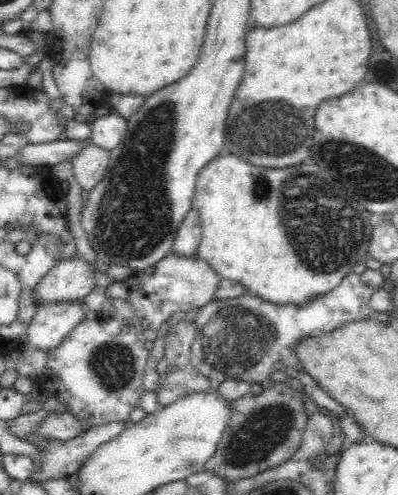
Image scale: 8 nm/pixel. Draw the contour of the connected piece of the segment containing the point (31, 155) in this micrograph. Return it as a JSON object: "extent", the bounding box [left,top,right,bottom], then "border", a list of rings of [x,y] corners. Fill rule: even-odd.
{"extent":[17,137,91,167],"border":[[[62,137],[53,142],[29,144],[18,153],[17,159],[25,167],[43,165],[52,167],[63,162],[63,160],[72,160],[81,150],[91,144],[90,138],[87,138],[87,140],[69,140]]]}

